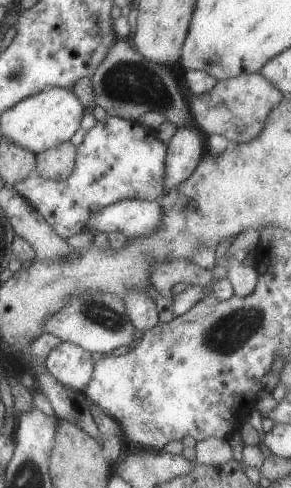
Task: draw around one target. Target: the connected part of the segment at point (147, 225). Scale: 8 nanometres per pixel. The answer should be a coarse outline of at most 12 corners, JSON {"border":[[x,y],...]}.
{"border":[[160,197],[125,199],[91,212],[84,230],[151,234],[161,219]]}

